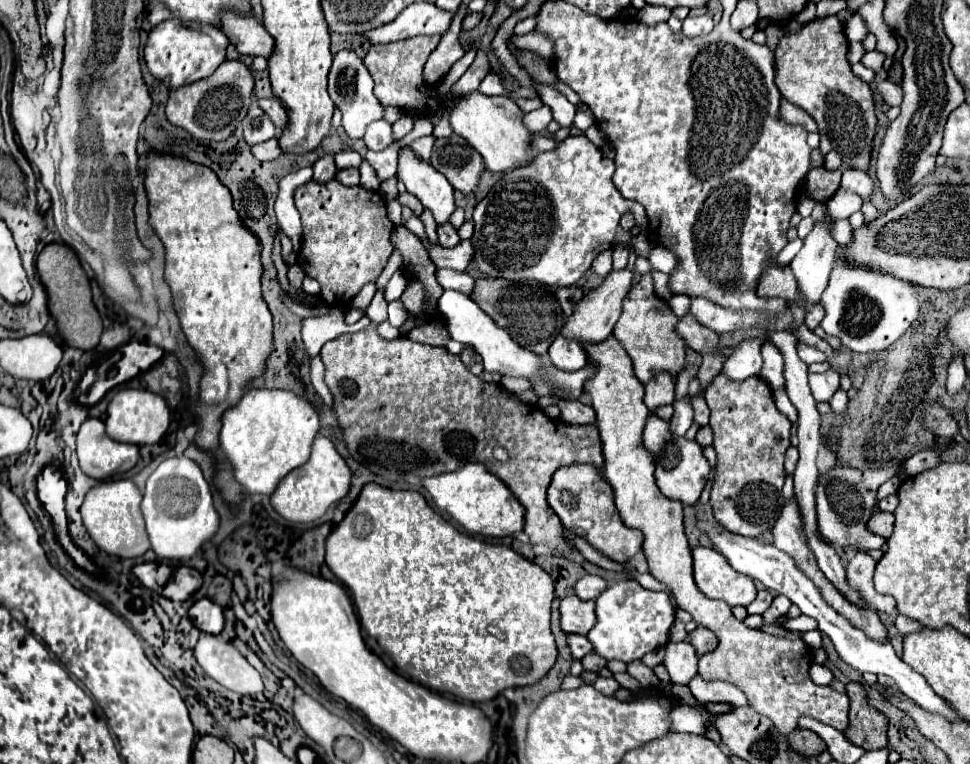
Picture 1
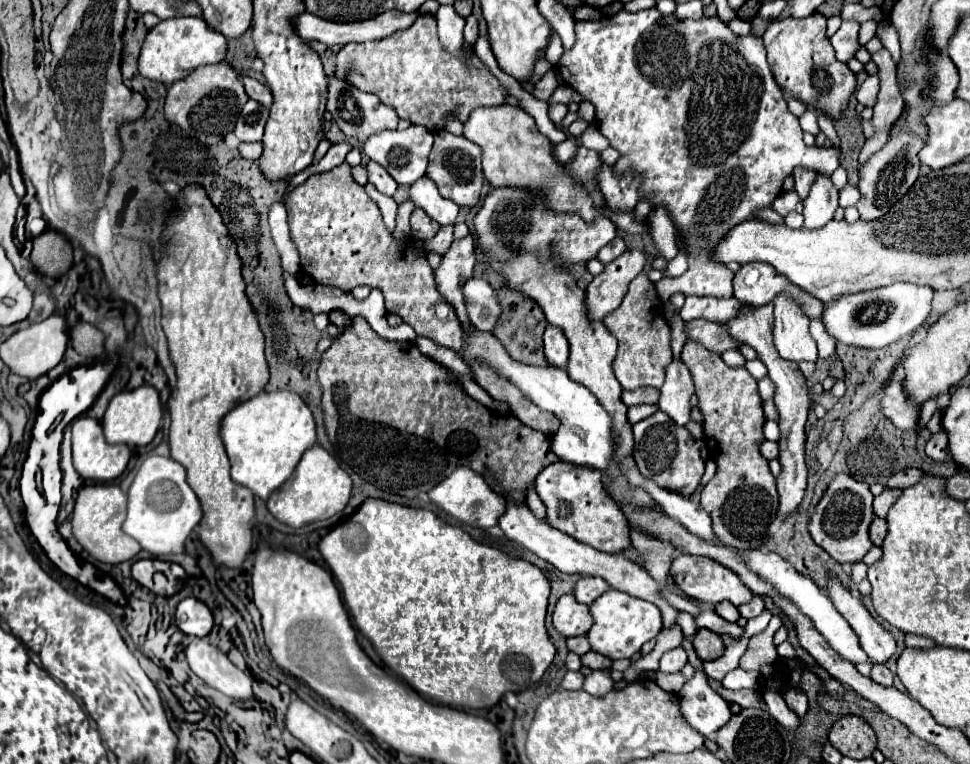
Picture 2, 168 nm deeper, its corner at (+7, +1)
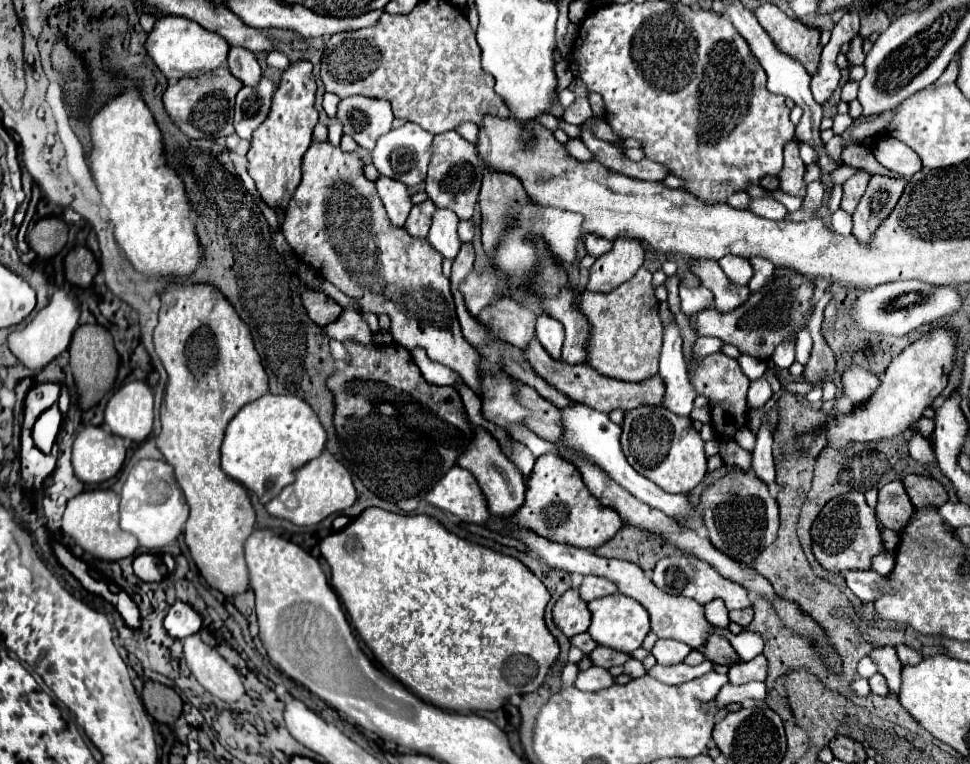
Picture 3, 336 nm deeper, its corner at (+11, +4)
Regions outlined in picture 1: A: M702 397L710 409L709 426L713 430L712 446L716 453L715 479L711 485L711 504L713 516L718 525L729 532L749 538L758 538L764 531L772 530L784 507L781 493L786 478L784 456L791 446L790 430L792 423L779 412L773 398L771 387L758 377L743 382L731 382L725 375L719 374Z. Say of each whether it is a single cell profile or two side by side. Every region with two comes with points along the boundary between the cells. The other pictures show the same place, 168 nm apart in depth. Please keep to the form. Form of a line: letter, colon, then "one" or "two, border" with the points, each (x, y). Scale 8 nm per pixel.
A: one

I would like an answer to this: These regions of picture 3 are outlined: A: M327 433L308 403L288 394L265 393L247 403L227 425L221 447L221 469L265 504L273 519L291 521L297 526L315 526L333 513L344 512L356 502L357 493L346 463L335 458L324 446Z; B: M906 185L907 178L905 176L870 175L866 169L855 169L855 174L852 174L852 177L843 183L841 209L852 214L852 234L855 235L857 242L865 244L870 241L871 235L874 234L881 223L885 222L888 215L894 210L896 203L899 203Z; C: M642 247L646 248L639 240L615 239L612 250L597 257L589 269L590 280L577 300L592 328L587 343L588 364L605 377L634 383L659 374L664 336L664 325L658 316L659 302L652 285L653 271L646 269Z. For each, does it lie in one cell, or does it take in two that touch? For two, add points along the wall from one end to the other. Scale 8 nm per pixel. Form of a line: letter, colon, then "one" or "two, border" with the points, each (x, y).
A: two, border (324, 449), (314, 458), (300, 465), (294, 471), (293, 480), (265, 504)
B: two, border (870, 175), (864, 193), (854, 207), (852, 214)
C: two, border (645, 265), (643, 264), (630, 278), (606, 292), (586, 290)

